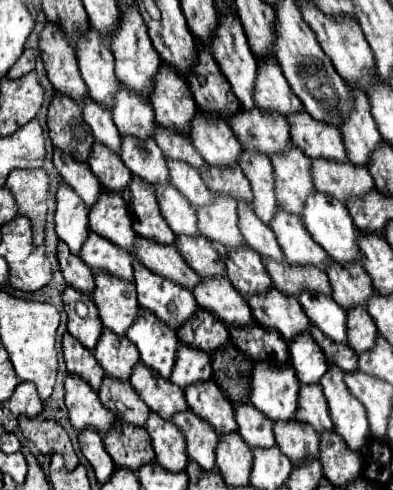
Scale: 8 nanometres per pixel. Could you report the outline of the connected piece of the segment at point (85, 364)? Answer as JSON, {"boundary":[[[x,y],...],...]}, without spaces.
{"boundary":[[[69,332],[63,334],[63,356],[65,356],[67,370],[71,374],[79,374],[83,380],[87,380],[93,386],[93,390],[99,390],[99,384],[101,384],[105,372],[97,364],[93,352],[89,348],[81,346],[81,342],[77,338],[73,338]]]}

